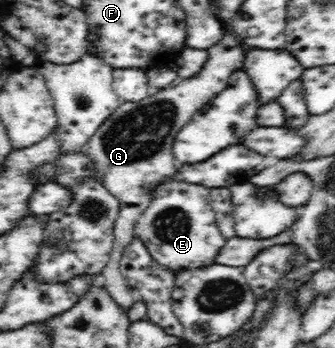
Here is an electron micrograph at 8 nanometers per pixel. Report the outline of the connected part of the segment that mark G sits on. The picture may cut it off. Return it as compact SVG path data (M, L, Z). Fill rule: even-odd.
M228 32L222 42L206 51L210 56L208 64L204 64L204 68L200 68L196 76L188 79L179 78L175 84L149 94L140 102L122 101L82 148L82 152L95 164L94 178L102 181L104 187L120 201L120 212L114 224L113 249L110 260L102 270L102 276L106 280L103 285L106 291L126 312L138 297L120 272L120 258L124 248L134 240L135 222L148 208L152 192L160 184L174 180L179 174L178 168L182 164L176 160L172 151L176 134L190 122L196 111L202 109L204 104L210 103L227 87L226 82L230 74L244 66L244 50L232 32Z

